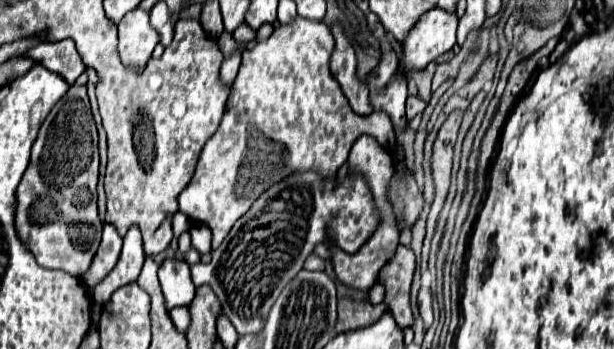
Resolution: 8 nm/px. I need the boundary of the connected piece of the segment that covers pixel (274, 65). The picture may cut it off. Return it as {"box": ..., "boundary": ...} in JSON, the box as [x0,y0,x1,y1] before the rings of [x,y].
{"box":[178,16,394,250],"boundary":[[[298,16],[290,24],[274,28],[270,38],[258,42],[254,50],[244,50],[222,122],[200,154],[192,182],[178,198],[180,212],[184,212],[192,222],[204,224],[212,230],[212,250],[222,244],[234,222],[246,214],[256,198],[268,190],[268,186],[280,182],[280,178],[312,168],[320,170],[326,178],[334,178],[338,168],[346,162],[352,144],[364,134],[376,138],[382,148],[394,146],[394,126],[386,112],[376,110],[368,118],[352,114],[348,100],[330,74],[332,46],[332,34],[328,34],[324,22],[312,22]]]}

